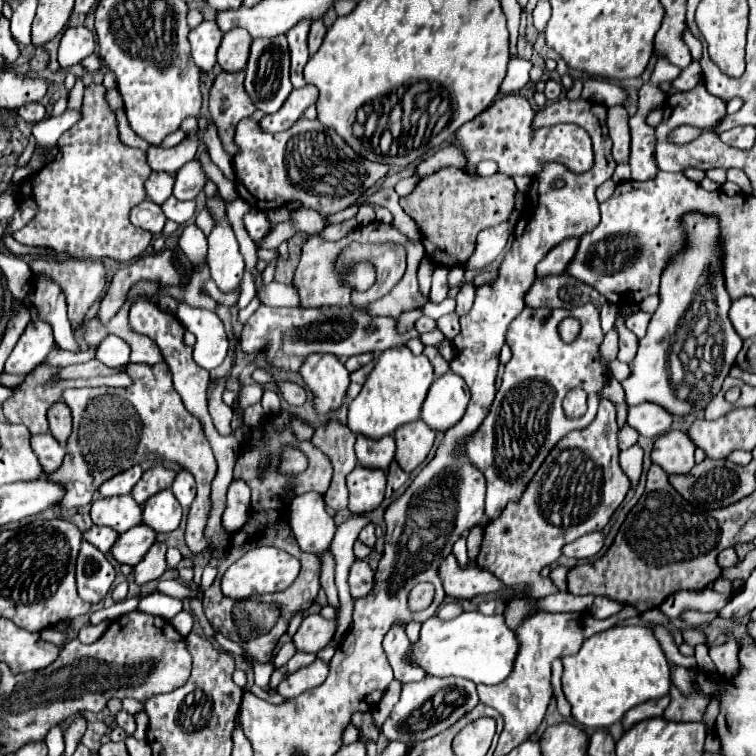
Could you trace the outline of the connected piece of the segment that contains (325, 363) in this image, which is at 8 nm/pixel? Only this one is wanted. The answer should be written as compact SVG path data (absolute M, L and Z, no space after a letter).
M309 354L299 368L305 384L315 394L315 408L319 412L337 410L345 400L349 386L349 372L333 354Z

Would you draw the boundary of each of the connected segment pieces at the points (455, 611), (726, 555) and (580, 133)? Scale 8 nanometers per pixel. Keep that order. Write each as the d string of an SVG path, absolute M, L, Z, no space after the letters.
M443 604L443 606L439 608L437 616L439 616L441 620L451 620L451 618L459 616L461 612L463 612L463 606L459 606L459 604Z
M727 548L727 550L719 552L719 556L717 556L717 564L719 564L721 568L735 566L735 564L737 564L737 552L735 552L735 548Z
M511 94L505 98L497 98L497 102L487 108L483 114L473 118L471 122L463 124L457 130L455 144L463 148L465 156L469 158L467 172L475 174L475 164L481 160L495 160L499 164L499 172L507 176L535 176L543 162L563 162L573 172L585 172L593 166L593 148L589 134L575 126L575 124L557 124L549 128L541 128L537 132L531 130L533 122L533 108L527 98L519 94Z

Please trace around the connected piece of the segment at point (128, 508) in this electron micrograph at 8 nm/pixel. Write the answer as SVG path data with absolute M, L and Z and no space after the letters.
M131 496L99 498L91 504L91 520L97 526L109 526L115 532L127 532L141 524L141 506Z

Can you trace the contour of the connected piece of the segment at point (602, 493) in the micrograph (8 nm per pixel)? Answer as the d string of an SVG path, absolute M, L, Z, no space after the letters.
M601 402L595 420L587 428L561 438L527 486L521 502L509 504L497 520L485 526L477 566L495 574L505 586L529 584L527 598L543 598L559 592L551 578L541 576L545 550L561 550L567 542L601 530L629 490L629 478L619 466L617 432L615 406Z

